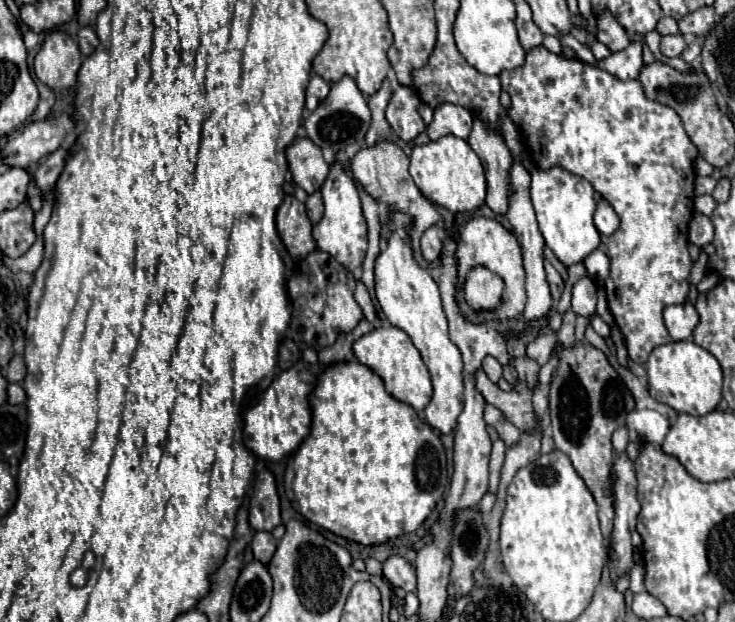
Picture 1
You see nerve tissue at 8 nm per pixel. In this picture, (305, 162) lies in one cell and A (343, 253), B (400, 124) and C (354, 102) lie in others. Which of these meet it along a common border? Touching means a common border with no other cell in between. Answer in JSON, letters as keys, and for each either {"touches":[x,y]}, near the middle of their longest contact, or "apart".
{"A":{"touches":[326,177]},"B":"apart","C":{"touches":[314,143]}}

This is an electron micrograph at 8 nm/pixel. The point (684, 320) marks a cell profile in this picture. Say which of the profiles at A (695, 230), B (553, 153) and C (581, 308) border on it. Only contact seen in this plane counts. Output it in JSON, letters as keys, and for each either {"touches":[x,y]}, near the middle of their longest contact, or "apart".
{"A":"apart","B":{"touches":[663,318]},"C":"apart"}

